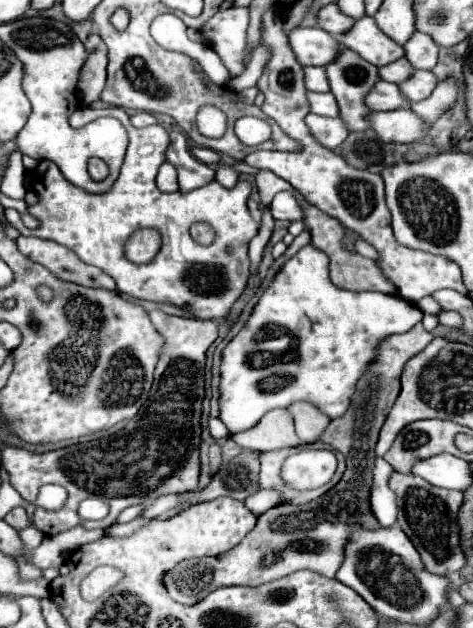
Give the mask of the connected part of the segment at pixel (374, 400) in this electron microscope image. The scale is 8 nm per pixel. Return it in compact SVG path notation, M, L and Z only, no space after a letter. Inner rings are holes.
M418 322L412 330L404 334L392 334L378 342L376 358L368 364L366 372L356 384L356 392L350 400L350 408L344 416L330 420L318 408L308 402L296 402L288 406L294 416L296 434L304 444L316 442L320 436L322 442L330 444L334 450L346 456L346 472L342 480L324 496L308 502L308 504L278 504L268 512L258 516L256 528L244 536L244 540L232 550L220 556L192 558L182 560L174 570L164 576L164 586L172 600L180 604L196 604L206 598L210 592L222 586L260 586L264 582L272 582L292 574L296 570L312 570L326 578L334 578L336 570L344 560L344 544L350 532L362 528L380 528L374 520L368 506L368 492L372 486L372 468L374 468L374 446L378 440L378 432L400 394L400 374L404 370L406 360L422 352L432 340L432 334L422 328Z

